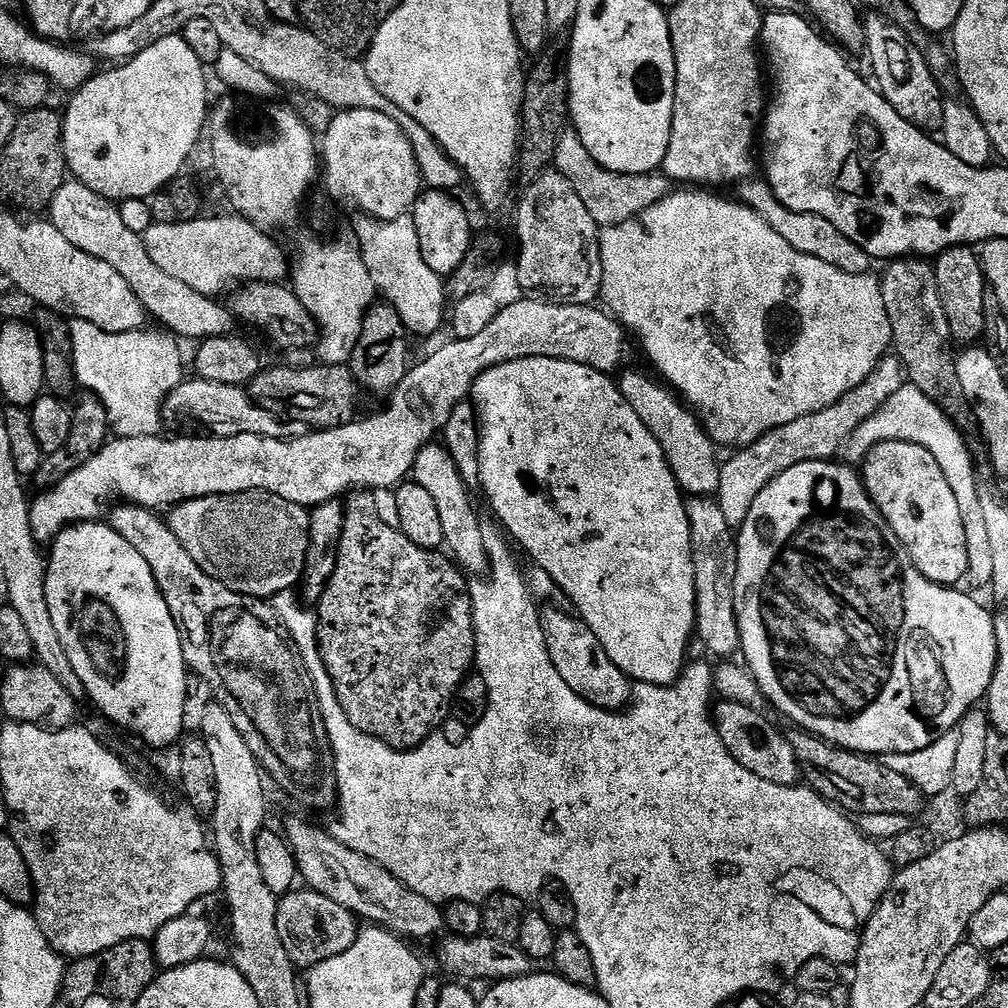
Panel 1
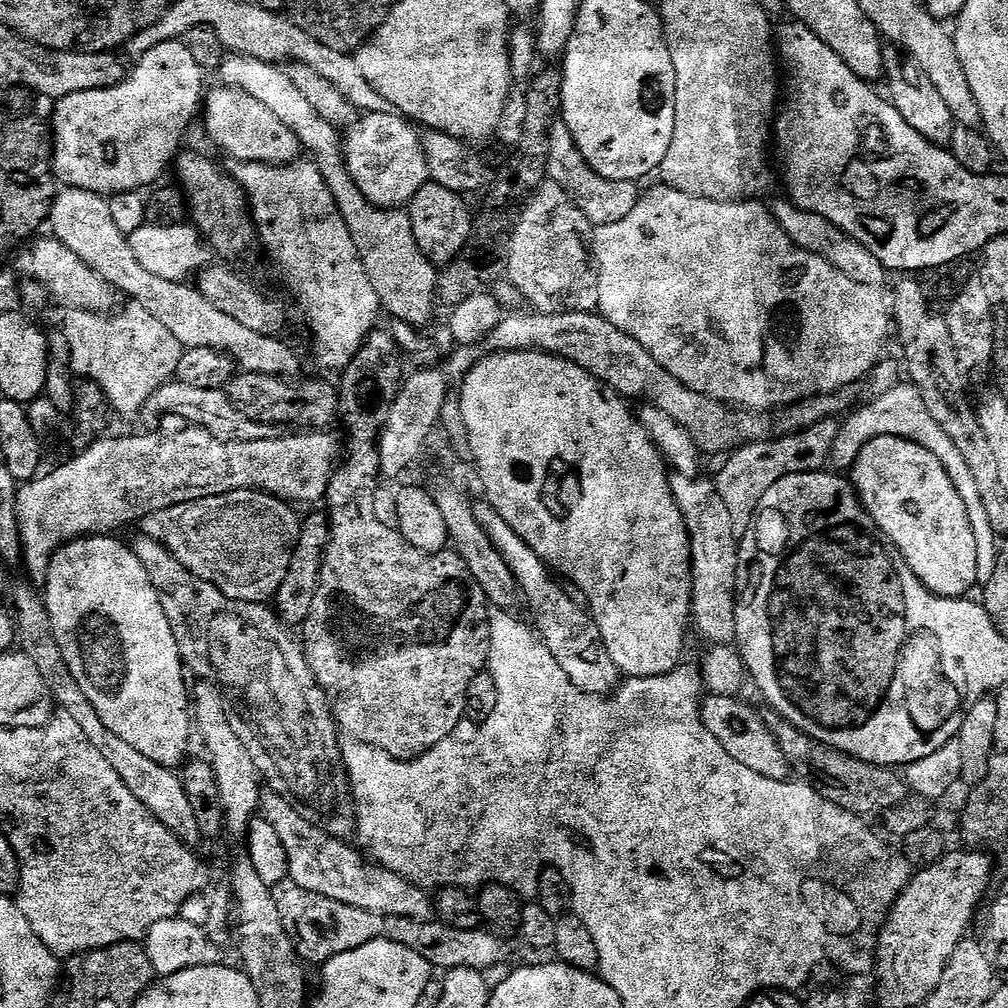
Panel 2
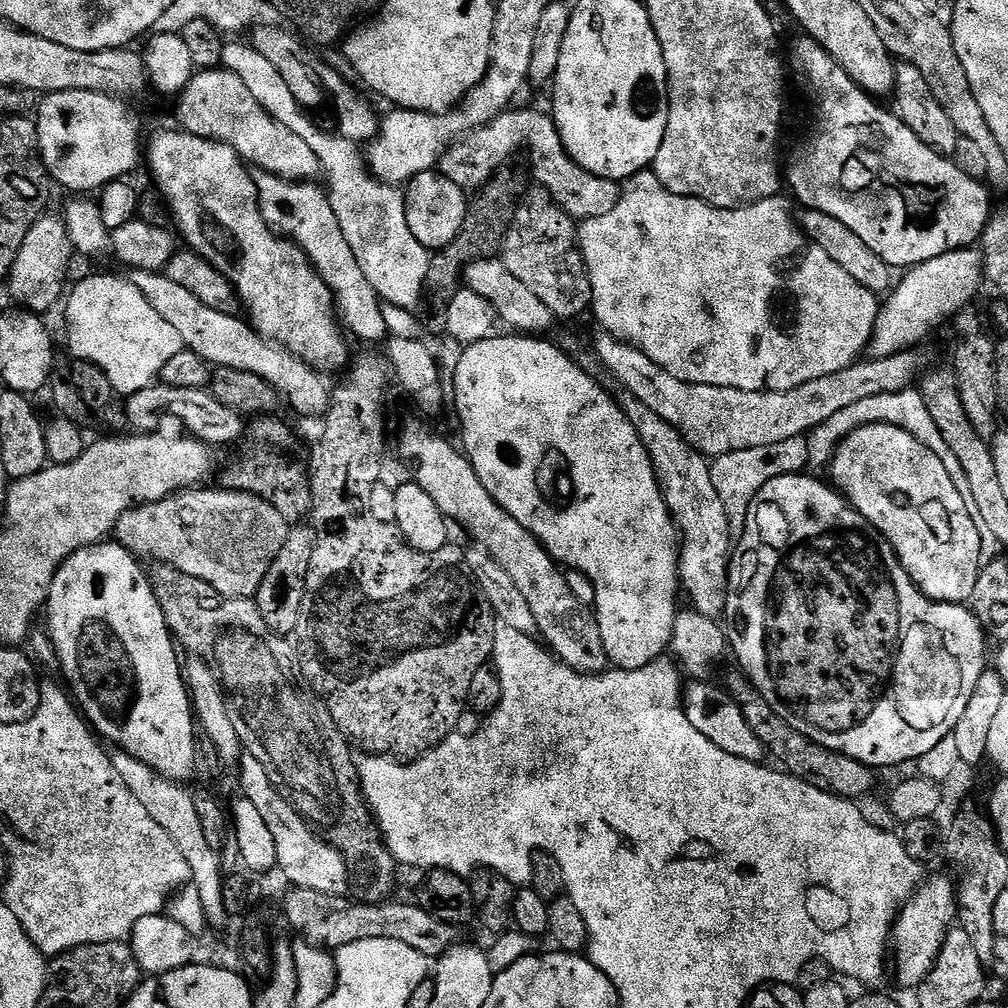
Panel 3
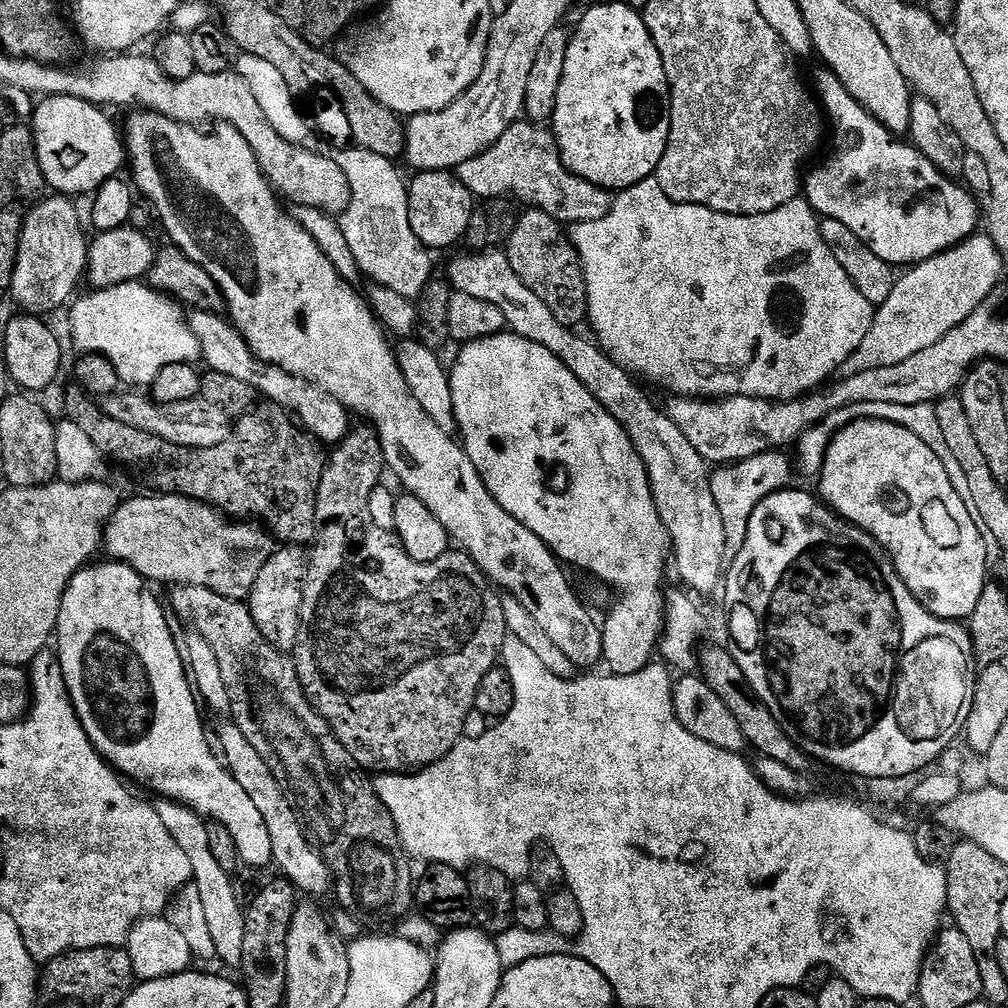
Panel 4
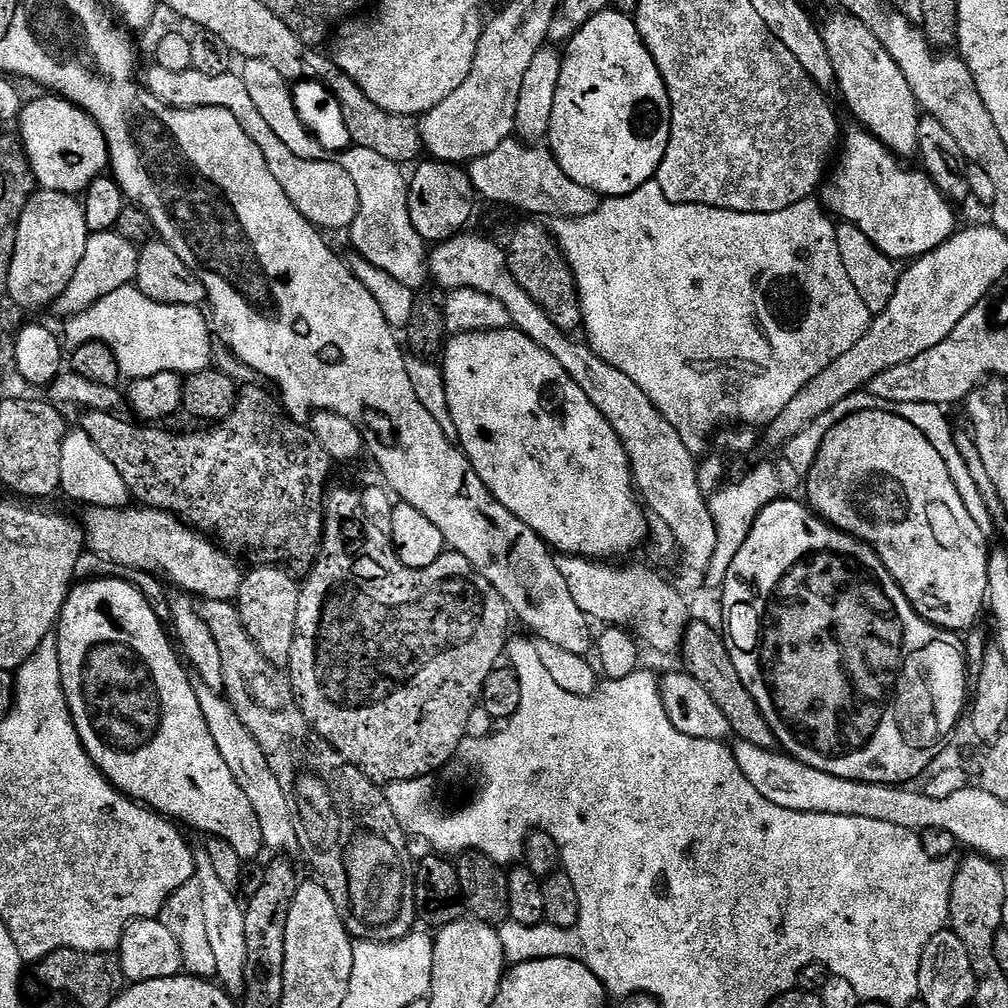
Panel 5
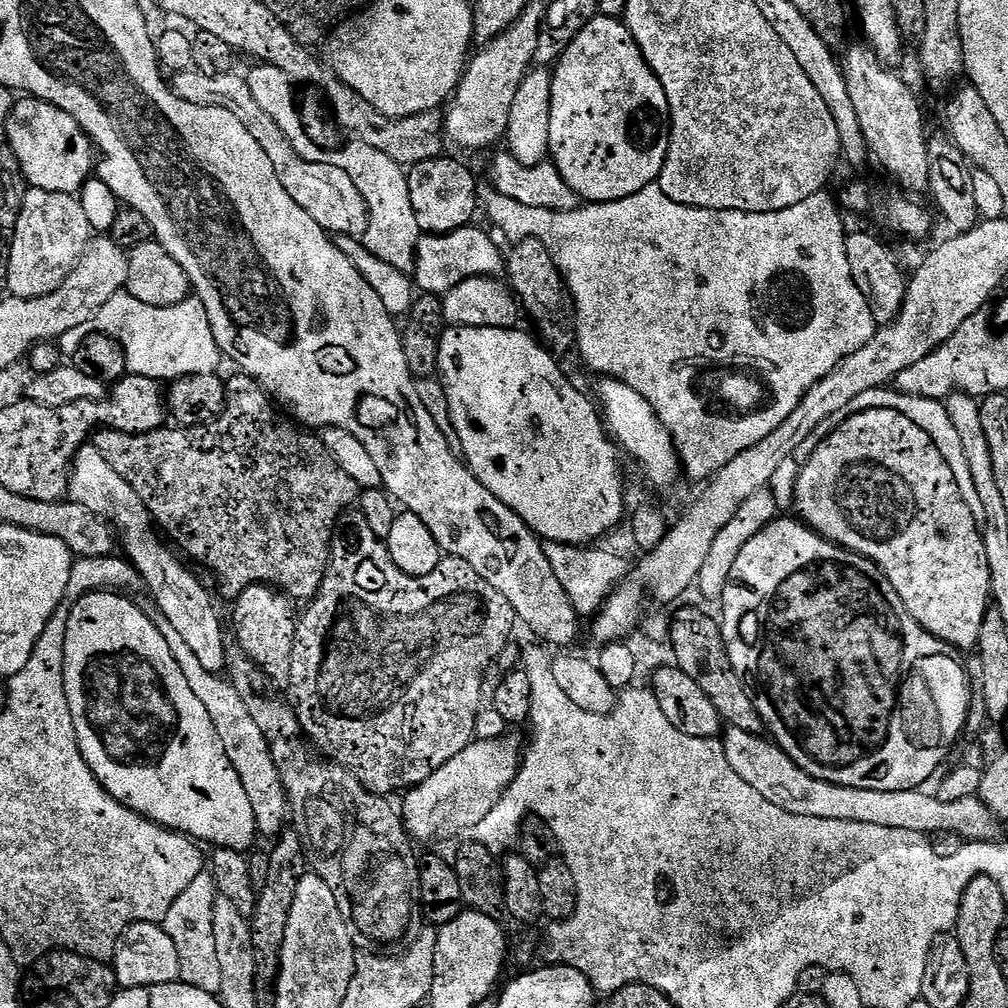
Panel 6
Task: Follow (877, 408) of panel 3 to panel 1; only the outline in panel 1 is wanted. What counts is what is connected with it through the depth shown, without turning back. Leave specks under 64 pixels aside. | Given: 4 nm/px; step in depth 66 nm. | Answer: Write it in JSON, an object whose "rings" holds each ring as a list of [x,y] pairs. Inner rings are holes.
{"rings":[[[910,382],[904,383],[870,418],[864,422],[841,446],[838,456],[843,463],[849,466],[859,465],[882,442],[914,442],[930,454],[934,454],[934,462],[942,466],[942,474],[946,474],[946,482],[950,482],[950,490],[954,490],[954,499],[958,502],[958,510],[962,510],[962,522],[966,526],[966,550],[968,551],[967,583],[976,588],[987,589],[992,582],[994,565],[990,555],[990,542],[986,535],[986,522],[982,519],[982,506],[980,505],[981,485],[976,485],[976,470],[972,466],[972,458],[968,454],[961,429],[957,428],[952,420],[929,396],[922,394]]]}

